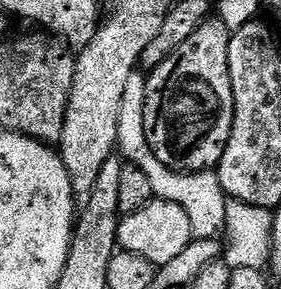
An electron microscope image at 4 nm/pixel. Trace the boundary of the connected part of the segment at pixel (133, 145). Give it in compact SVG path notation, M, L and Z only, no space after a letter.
M135 71L125 85L125 94L121 97L121 115L117 118L117 152L126 163L141 166L153 185L156 200L173 202L189 214L191 234L197 240L213 240L222 237L225 232L225 206L228 197L219 181L218 171L178 172L165 162L157 162L157 154L145 138L145 90L147 76L142 71Z

